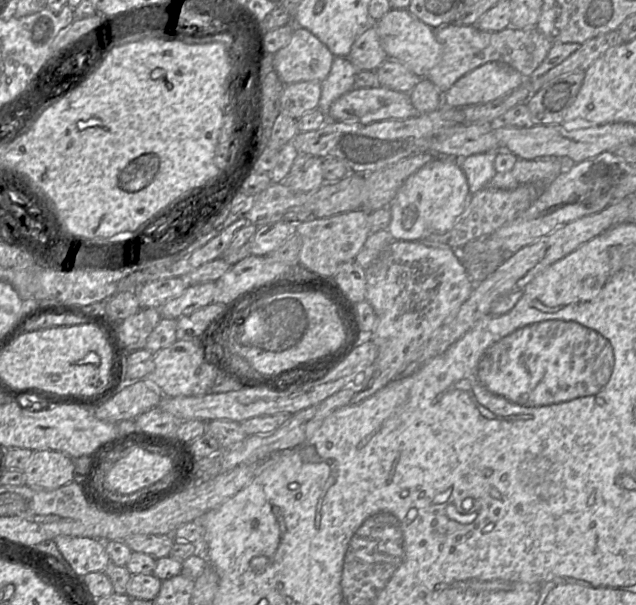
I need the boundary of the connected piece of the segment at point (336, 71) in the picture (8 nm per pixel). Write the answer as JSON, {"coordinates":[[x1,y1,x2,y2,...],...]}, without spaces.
{"coordinates":[[334,57,328,76,321,82,321,97,318,106,327,119,331,104,355,88,355,76,358,72,347,57]]}

